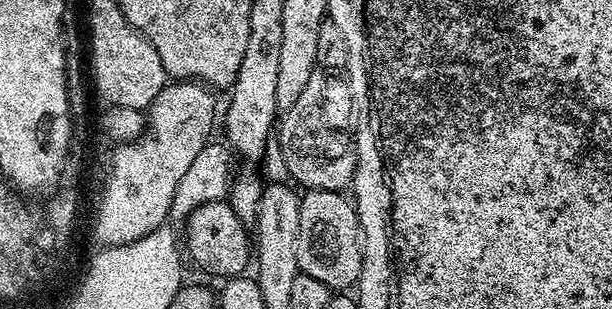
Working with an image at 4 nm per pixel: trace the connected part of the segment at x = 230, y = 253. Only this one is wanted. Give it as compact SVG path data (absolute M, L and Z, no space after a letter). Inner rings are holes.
M213 200L207 204L201 204L190 213L189 218L183 224L185 230L185 239L183 235L183 243L189 246L189 255L206 271L209 275L218 275L218 280L224 281L232 279L235 275L246 274L247 268L251 263L251 235L247 232L247 224L239 221L239 217L235 217L235 209L231 209L228 201Z

